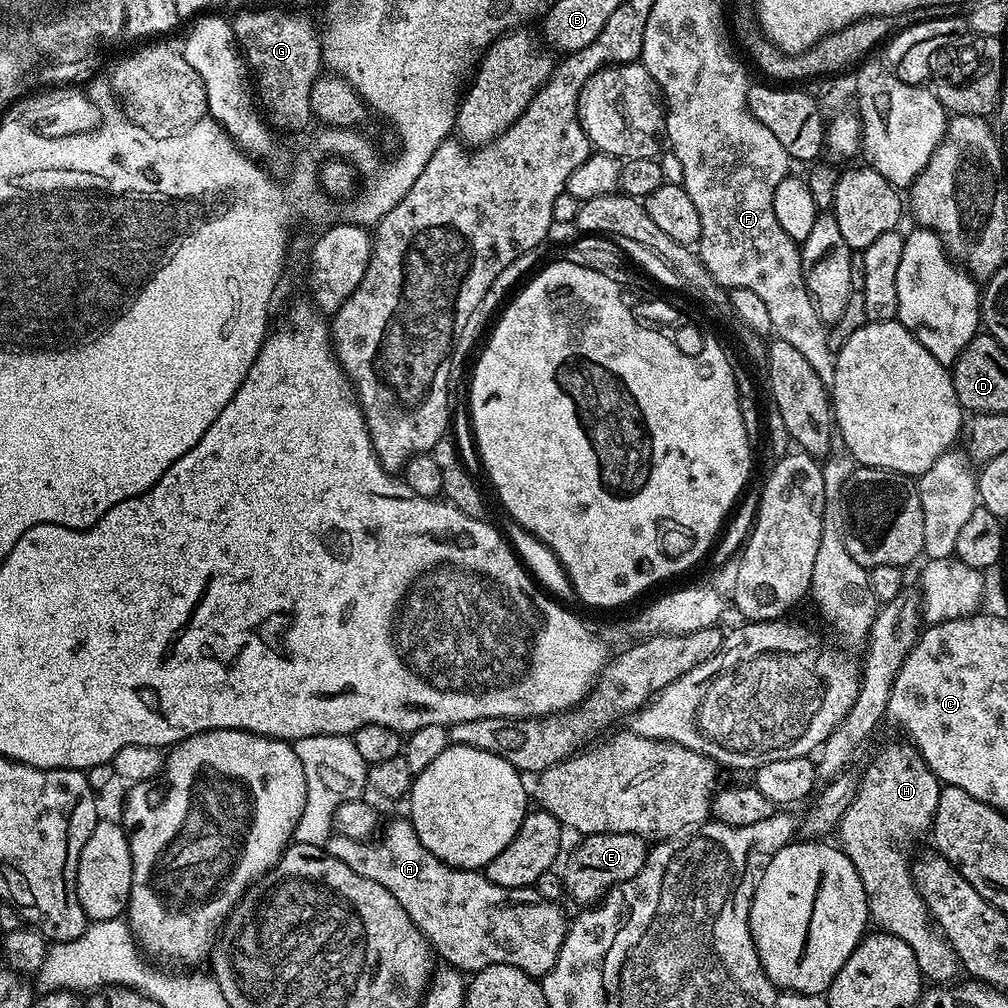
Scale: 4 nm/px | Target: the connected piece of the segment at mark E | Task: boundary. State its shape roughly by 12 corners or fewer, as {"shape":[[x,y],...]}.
{"shape":[[638,834],[584,836],[563,861],[562,888],[580,903],[603,901],[642,870]]}

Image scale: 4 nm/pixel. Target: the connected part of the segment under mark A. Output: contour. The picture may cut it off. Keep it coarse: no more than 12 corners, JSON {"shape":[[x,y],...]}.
{"shape":[[411,819],[370,840],[332,834],[386,886],[445,965],[537,978],[570,923],[539,894],[484,904],[483,871],[452,868]]}

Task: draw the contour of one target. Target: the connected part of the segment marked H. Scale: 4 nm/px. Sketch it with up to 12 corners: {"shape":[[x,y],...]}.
{"shape":[[911,743],[863,769],[840,819],[875,927],[944,986],[960,960],[903,852],[942,783]]}

